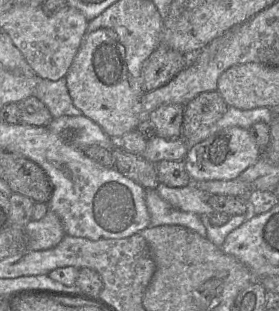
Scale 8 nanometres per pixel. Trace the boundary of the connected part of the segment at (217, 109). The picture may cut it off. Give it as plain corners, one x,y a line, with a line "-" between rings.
217,90
197,95
184,106
181,138
187,140
200,129
215,124
228,107

